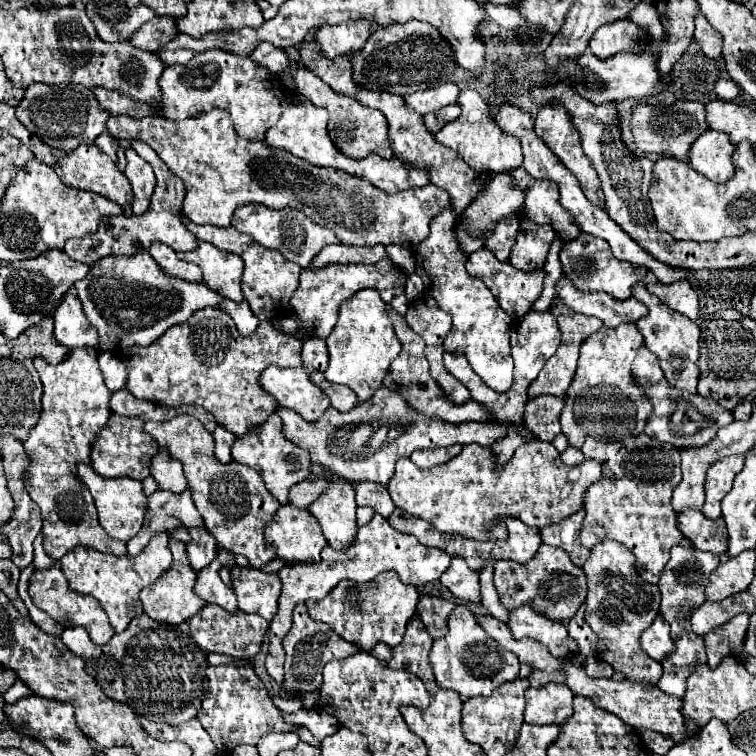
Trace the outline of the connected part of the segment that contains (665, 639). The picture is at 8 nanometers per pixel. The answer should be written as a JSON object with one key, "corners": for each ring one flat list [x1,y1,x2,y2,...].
{"corners":[[661,614,655,618,655,622,647,630,643,630,641,648,645,654,649,654,657,662,661,662,671,650,675,650,675,644,671,642,671,636,669,636,669,624,663,622]]}

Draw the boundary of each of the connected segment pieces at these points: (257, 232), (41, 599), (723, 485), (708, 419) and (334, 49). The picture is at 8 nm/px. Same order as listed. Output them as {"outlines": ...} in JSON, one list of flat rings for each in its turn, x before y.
{"outlines":[[[251,204,251,206,241,206,235,210,231,226,237,228,243,234,249,234,255,242,259,242,265,248,275,248,279,250,287,260,297,262,299,266,307,266,315,254,319,254,321,248,327,244,339,242,331,230,315,224,311,218,307,218,301,210,273,210,269,206,261,204]],[[51,566,45,570,35,570,29,580,29,594,33,598,33,604,37,608,41,608,43,612,47,612,61,626,65,626,65,628,67,626,83,626,95,644,105,644,115,634,107,620,107,614,99,606,99,602,95,602,95,598,91,598,91,596,83,596,83,594,71,590,61,568,57,568,57,566]],[[729,456,709,466,707,480,705,480,707,500,701,508,701,512,707,518,711,520,721,518,721,500,731,490,733,478,739,474,741,468,743,468,743,456]],[[645,346,643,350,639,350,631,368,635,380,643,386,647,398,651,398,653,402,653,416,645,426,645,432,649,436,655,436,663,442,671,442,677,448,703,446,711,442,711,438,717,434,719,428,723,428,727,422,733,420,733,414,723,406,719,406,719,402,715,402,713,398,703,398,699,394,689,394,685,390,671,386,663,376,663,370,659,368,659,360]],[[349,20,337,26,321,26,315,34,315,40,321,42,327,58,335,58,339,54,355,54,365,46,367,38,373,34,373,28,377,28,375,20]]]}

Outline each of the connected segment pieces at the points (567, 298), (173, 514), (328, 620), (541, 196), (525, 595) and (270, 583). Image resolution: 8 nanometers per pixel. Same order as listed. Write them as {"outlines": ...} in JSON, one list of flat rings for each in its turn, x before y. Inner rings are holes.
{"outlines":[[[563,274,555,284,555,296,579,314,601,318,607,328,615,328,623,322,637,322,647,314,647,306,635,298,615,300,607,292,581,292,571,284,567,274]],[[185,488,181,494,173,494,167,490,157,490,149,496,149,510,147,510,147,522,143,528,127,542,127,556,135,558,139,556,145,546,151,542,155,532,167,532,175,526,201,526,203,518,195,510,191,488]],[[383,572,375,580,359,584,353,580,341,580,323,600,305,602,309,616,317,622,329,624,341,638,357,644,365,652,375,642,387,642,397,646,403,640,405,626,411,620,419,602,419,592,415,586,407,586,399,580,395,572]],[[533,182,533,188,527,190,525,198,525,216,539,224,551,224,563,240,571,240,579,234,571,214,559,206,559,192,551,182]],[[547,544,539,548,537,564,535,564,535,558,526,564,517,564,510,560,496,562,493,582,499,592,499,600,507,610,529,604,535,612,559,622,573,618,573,614,585,602,585,596,587,596,583,570,575,566,569,560,569,556,563,554,563,550,555,550,553,546,547,546]],[[255,568,231,570,233,590,237,594,239,610,247,614,259,614,267,622,277,614,277,600,281,594,281,580,277,574,265,574]]]}

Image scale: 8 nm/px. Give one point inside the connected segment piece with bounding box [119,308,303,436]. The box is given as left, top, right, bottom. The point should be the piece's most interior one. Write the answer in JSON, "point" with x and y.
{"point":[205,361]}

